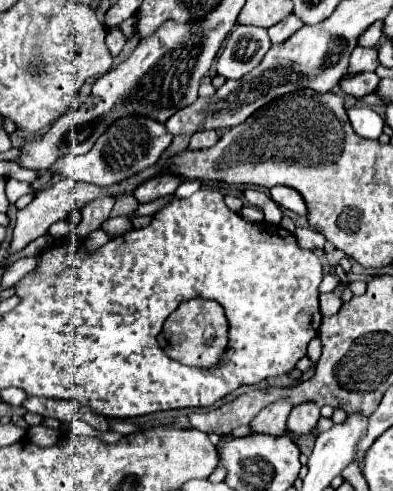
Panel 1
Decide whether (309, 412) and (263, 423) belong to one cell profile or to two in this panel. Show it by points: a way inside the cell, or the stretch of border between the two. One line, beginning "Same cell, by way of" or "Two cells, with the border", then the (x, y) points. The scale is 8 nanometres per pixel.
Two cells, with the border (287, 430), (286, 425), (288, 422), (288, 417), (291, 413), (291, 410), (295, 406)

